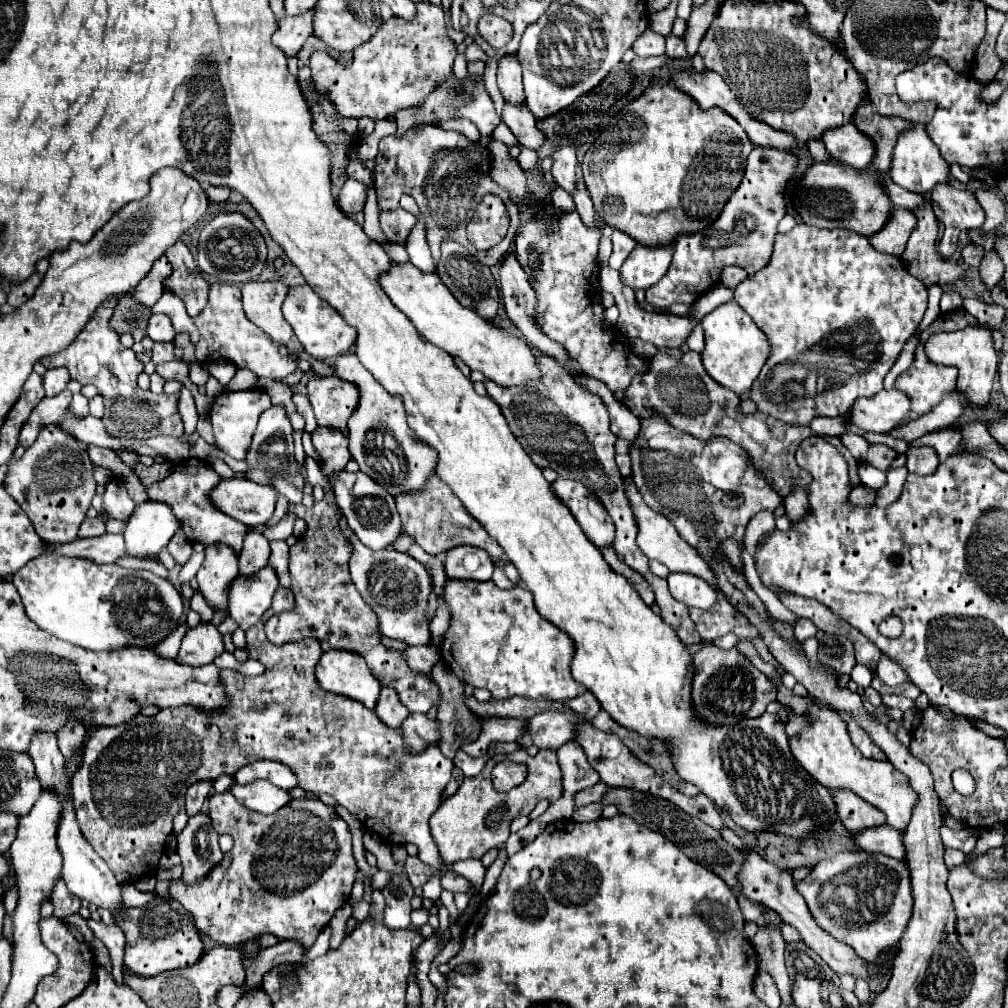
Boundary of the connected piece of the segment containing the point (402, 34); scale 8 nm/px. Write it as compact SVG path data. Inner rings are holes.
M422 1L416 5L416 19L411 22L399 17L392 17L383 22L382 27L358 49L354 49L352 65L340 65L336 63L328 53L314 51L310 55L310 71L312 71L312 83L320 95L324 95L338 115L342 117L370 117L374 121L386 119L390 113L396 113L400 109L412 109L422 107L428 93L432 93L436 87L446 83L452 77L452 61L456 57L454 43L446 35L444 27L444 13L442 7L436 7L428 1Z

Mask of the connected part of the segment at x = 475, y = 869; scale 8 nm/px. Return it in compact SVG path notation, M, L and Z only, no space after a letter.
M466 859L454 863L454 870L457 874L465 877L475 890L479 890L483 884L486 869L481 860Z

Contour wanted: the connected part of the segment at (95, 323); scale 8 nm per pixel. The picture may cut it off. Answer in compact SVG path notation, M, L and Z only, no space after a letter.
M112 297L96 309L96 313L90 317L90 321L84 325L84 329L76 335L76 339L58 353L52 353L48 357L42 357L40 361L52 369L52 367L66 367L70 371L70 377L78 383L86 385L92 383L98 387L100 395L104 397L104 423L120 423L120 437L124 439L150 439L156 435L184 435L184 423L178 415L176 401L178 395L166 395L166 393L152 393L142 391L136 385L138 373L142 373L142 363L136 359L136 353L132 349L126 349L120 343L120 335L110 327L110 319L118 307L118 297Z

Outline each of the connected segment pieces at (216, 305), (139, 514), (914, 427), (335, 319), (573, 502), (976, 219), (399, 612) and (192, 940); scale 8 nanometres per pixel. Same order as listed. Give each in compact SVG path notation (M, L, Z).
M212 283L208 293L208 303L202 309L202 313L194 319L194 323L200 331L200 341L196 345L196 359L202 365L218 359L228 359L236 367L250 369L258 377L268 377L268 379L282 379L296 369L296 363L290 357L288 349L284 345L276 345L276 341L272 341L260 327L256 327L244 315L240 289L236 285Z
M146 501L136 505L126 521L124 539L132 557L158 555L178 531L178 519L174 511L160 501Z
M952 391L948 397L944 397L944 401L940 405L936 405L932 411L918 417L916 421L912 421L912 423L908 423L904 427L896 427L894 431L890 431L890 435L906 439L906 441L914 441L914 439L922 437L928 431L946 429L946 427L954 425L954 421L964 413L960 409L960 405L956 405L954 397L956 397L956 391Z
M302 285L296 289L290 287L290 293L282 305L282 313L284 313L284 319L292 325L294 335L302 343L304 351L316 361L340 357L348 353L348 349L356 341L356 329L348 325L332 307L328 307L328 303L322 301L308 285Z
M556 479L552 485L558 499L572 511L582 531L586 533L586 537L598 549L612 547L614 525L612 525L612 519L608 517L608 511L600 503L600 499L578 481Z
M940 185L930 193L932 207L936 217L944 223L944 237L938 245L938 251L945 258L955 253L958 235L968 229L978 229L984 225L984 209L976 201L972 191L960 191L952 185Z
M344 517L338 521L344 537L348 537L348 543L352 543L352 557L350 557L350 575L352 583L356 585L362 599L372 607L372 611L378 617L380 633L390 639L404 641L406 645L426 645L430 643L430 631L428 623L424 619L426 601L430 593L430 581L428 571L424 565L408 557L406 553L398 553L392 549L384 551L372 551L366 545L362 545L356 535L350 531Z
M156 897L142 907L122 909L114 917L116 925L126 935L122 971L138 977L156 977L164 971L194 965L202 955L202 937L192 921L192 915L170 897Z

